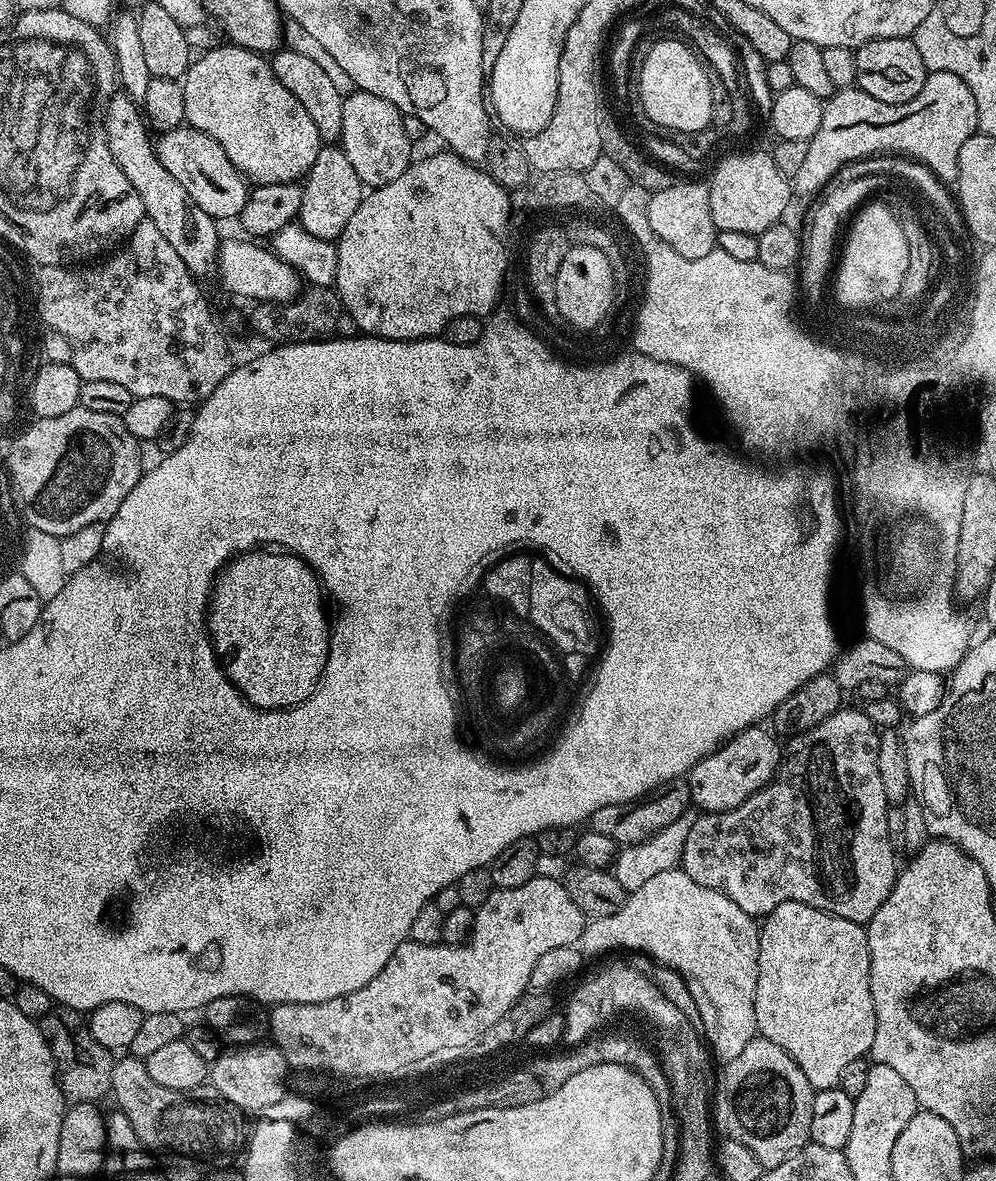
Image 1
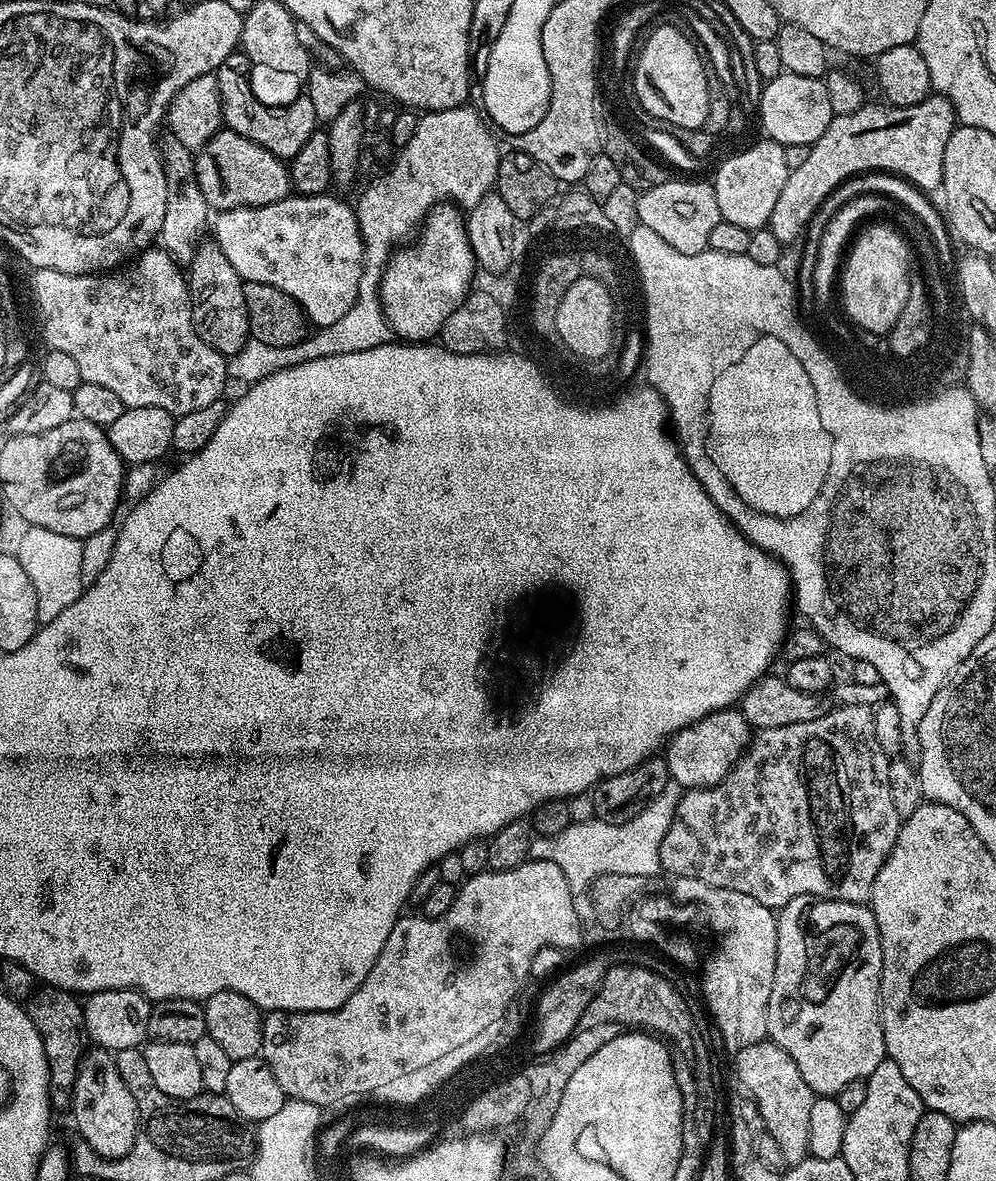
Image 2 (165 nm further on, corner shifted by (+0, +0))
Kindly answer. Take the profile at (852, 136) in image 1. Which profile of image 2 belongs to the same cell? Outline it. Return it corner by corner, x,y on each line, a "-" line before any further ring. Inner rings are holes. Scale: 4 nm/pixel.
930,94
922,102
914,106
893,108
887,102
880,104
865,103
864,107
854,110
854,114
833,116
826,134
818,138
811,146
806,162
798,166
798,170
789,172
786,186
782,186
782,194
778,194
778,202
774,206
774,214
770,214
767,227
778,238
781,246
788,246
801,239
808,231
808,224
812,215
822,206
822,198
830,194
842,182
852,176
859,176
865,172
890,172
893,176
901,176
908,180
915,188
920,188
925,194
932,194
943,185
944,171
942,162
946,154
946,142
950,142
950,134
958,127
956,112
951,102
939,94

